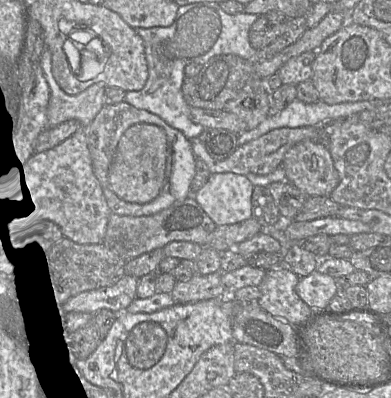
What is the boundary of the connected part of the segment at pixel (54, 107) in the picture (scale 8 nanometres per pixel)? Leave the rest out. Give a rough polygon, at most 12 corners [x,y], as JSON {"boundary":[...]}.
{"boundary":[[52,54],[40,58],[50,88],[48,126],[75,119],[82,128],[104,104],[103,82],[65,93],[52,73]]}

